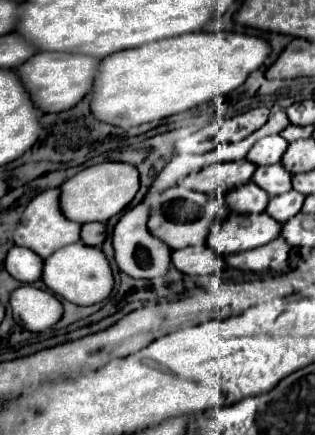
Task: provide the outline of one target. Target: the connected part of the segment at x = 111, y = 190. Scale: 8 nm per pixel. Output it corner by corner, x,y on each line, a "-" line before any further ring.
98,163
86,167
74,177
66,179
60,185
60,211
66,219
76,221
80,225
100,221
106,223
110,217
120,213
136,195
140,187
138,169
128,163

